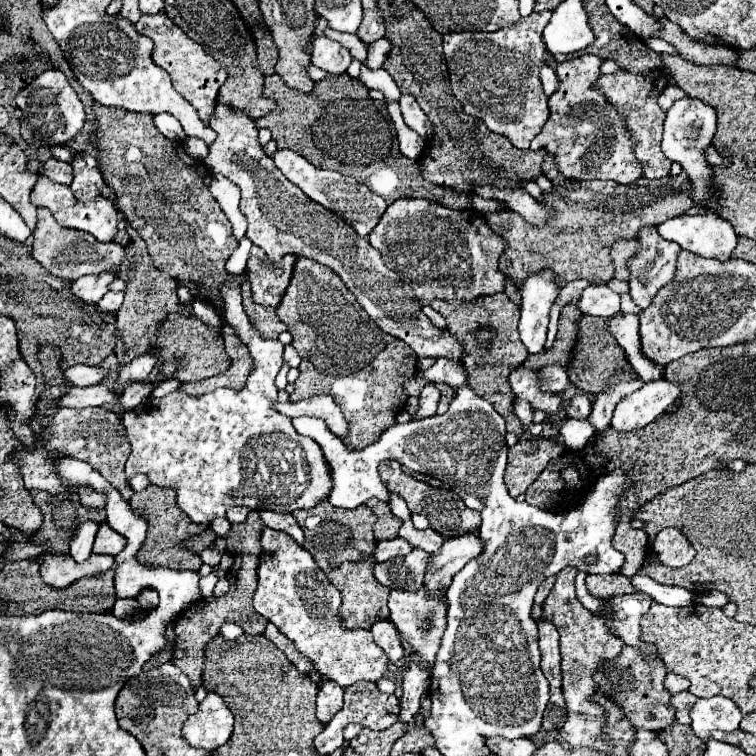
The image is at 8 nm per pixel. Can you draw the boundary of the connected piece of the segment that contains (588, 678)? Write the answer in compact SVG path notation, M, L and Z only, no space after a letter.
M570 566L564 568L556 576L556 584L542 604L544 610L542 618L550 620L560 634L560 656L562 656L562 676L564 676L562 692L568 706L568 720L560 730L560 736L570 746L594 746L600 752L604 752L606 748L610 748L610 744L600 738L606 712L598 704L588 700L596 690L592 674L600 662L612 660L622 650L624 642L614 638L606 630L606 624L602 624L602 620L598 620L596 616L592 616L592 612L588 612L586 608L582 608L582 604L578 604L578 598L574 596L574 576L576 576L574 568Z

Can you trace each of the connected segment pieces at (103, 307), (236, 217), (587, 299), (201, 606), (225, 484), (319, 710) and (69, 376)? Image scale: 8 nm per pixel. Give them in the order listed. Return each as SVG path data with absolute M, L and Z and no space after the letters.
M106 292L104 298L96 306L102 314L112 314L114 316L122 306L122 298L124 298L124 292Z
M214 174L214 180L210 184L210 192L218 200L218 204L222 206L222 212L228 216L236 242L240 242L246 234L246 218L242 216L242 212L238 208L240 190L228 178L222 178L222 176Z
M590 284L578 300L582 314L610 318L620 312L620 296L608 288L608 284Z
M236 554L234 564L228 570L230 592L222 598L216 598L216 596L202 598L178 618L178 622L176 622L176 642L178 642L178 646L174 650L172 664L178 666L190 678L192 690L198 690L200 680L202 680L200 676L202 676L204 648L216 634L220 634L220 626L224 622L240 624L246 634L264 634L264 630L268 626L268 620L262 620L262 616L258 616L252 608L252 594L256 592L256 568L258 568L258 556Z
M228 280L220 286L220 300L222 310L216 310L220 322L228 324L236 336L242 338L242 344L246 344L250 356L258 356L244 388L238 392L232 388L218 388L202 398L192 398L176 390L164 398L148 398L134 408L134 412L126 412L122 422L132 444L132 454L126 462L126 476L132 478L134 474L144 474L148 476L150 484L158 488L172 488L176 492L180 510L186 512L196 524L208 524L214 518L222 518L232 506L248 506L250 510L272 510L286 514L298 508L310 510L330 496L332 474L320 446L314 440L300 436L290 418L274 410L274 402L278 398L274 378L282 366L284 344L280 340L266 340L254 330L242 306L242 290L238 280Z
M324 682L318 688L316 694L316 718L320 724L328 724L330 718L342 708L342 696L344 696L344 688L334 684L334 682Z
M72 366L64 372L64 382L68 386L94 386L100 384L104 380L104 376L108 374L108 370L100 368L100 366Z

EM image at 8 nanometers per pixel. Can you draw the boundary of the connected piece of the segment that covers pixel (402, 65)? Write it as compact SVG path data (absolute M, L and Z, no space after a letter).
M418 8L416 12L410 12L410 16L402 16L402 20L386 16L386 40L392 42L392 50L382 68L394 78L402 94L412 94L416 98L420 108L436 126L436 138L426 146L428 158L426 166L422 166L430 182L464 190L474 196L474 184L514 188L520 186L520 180L532 180L532 176L542 174L542 160L546 152L518 150L510 144L510 140L490 132L484 124L478 124L478 120L462 112L460 102L450 90L442 54L442 36Z

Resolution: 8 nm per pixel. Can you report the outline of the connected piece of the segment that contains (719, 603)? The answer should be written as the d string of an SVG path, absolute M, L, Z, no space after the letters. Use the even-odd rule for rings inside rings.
M708 592L700 596L700 604L706 604L708 608L722 608L726 604L726 596L722 592Z

